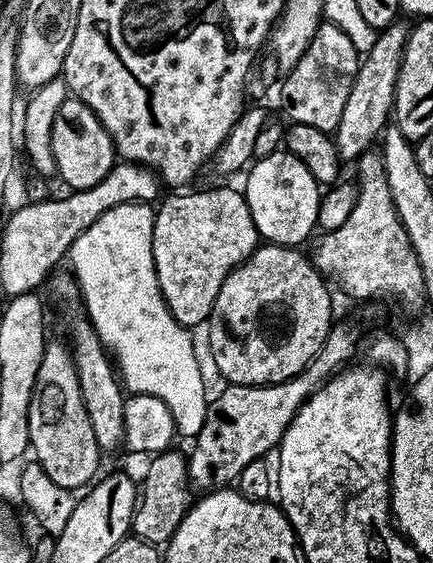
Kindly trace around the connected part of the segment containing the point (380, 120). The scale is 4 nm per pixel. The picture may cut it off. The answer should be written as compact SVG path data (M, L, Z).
M395 21L386 30L380 31L375 44L364 54L363 61L358 65L357 75L351 84L351 92L347 96L347 104L343 104L343 116L339 116L339 124L335 131L338 159L356 160L360 158L372 147L369 145L373 141L374 145L382 137L383 131L394 113L393 97L410 32L410 27L404 26L403 22Z

